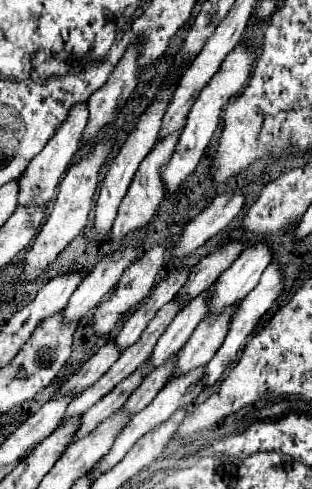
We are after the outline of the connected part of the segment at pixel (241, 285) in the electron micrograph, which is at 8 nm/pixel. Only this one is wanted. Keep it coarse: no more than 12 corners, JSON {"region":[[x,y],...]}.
{"region":[[255,242],[217,278],[209,312],[243,300],[271,264]]}

